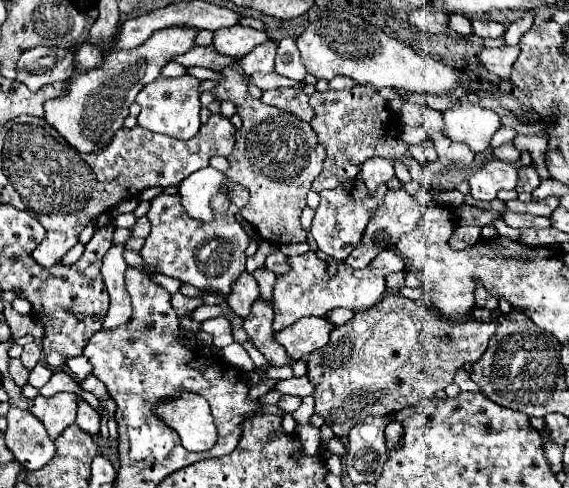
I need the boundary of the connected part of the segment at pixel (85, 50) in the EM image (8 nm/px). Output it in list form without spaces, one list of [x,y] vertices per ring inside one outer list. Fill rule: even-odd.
[[[88,42],[82,44],[82,48],[76,50],[76,70],[84,72],[84,70],[92,70],[96,66],[100,66],[100,62],[106,58],[106,54],[98,48],[98,46],[90,46]]]

